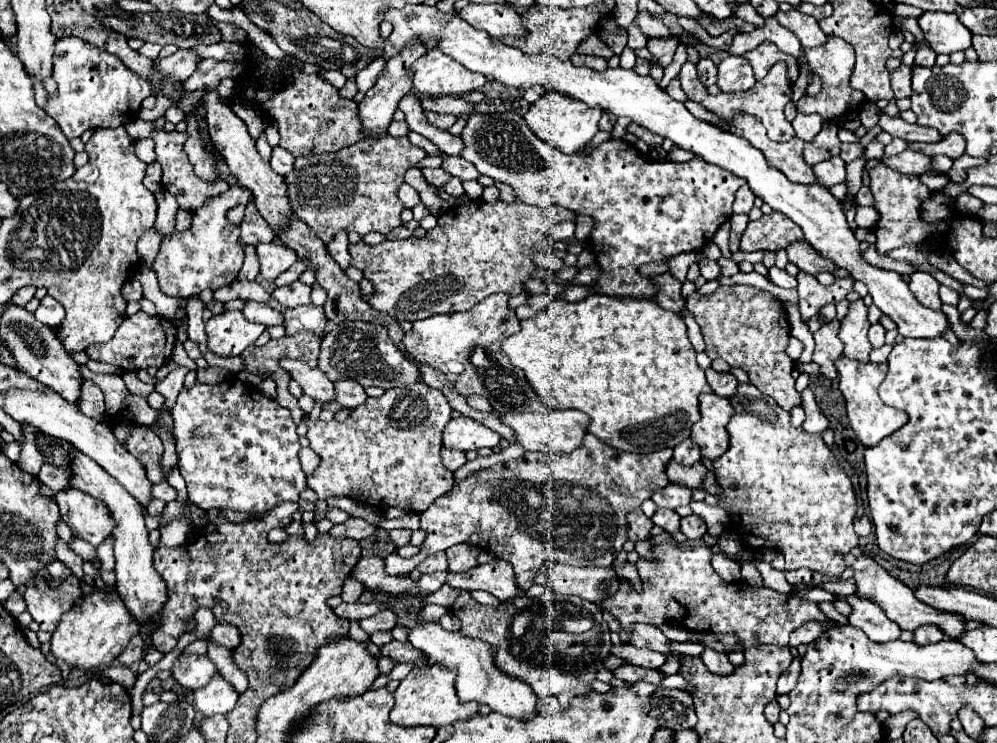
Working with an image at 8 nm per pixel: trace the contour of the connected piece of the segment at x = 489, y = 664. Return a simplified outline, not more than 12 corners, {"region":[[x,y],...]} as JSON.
{"region":[[418,597],[390,603],[398,625],[432,663],[458,673],[462,703],[536,717],[532,687],[502,675],[480,639],[418,623]]}

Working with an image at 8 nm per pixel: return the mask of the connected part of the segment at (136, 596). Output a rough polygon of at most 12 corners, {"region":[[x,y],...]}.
{"region":[[36,431],[70,469],[70,487],[102,501],[116,527],[116,591],[138,619],[166,603],[142,505],[72,443]]}

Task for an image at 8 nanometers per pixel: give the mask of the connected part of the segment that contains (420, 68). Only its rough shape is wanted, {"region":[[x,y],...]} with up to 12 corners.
{"region":[[438,49],[410,67],[420,99],[460,97],[488,81]]}

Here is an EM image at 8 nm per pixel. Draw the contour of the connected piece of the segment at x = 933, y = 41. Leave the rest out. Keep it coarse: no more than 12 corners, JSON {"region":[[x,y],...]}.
{"region":[[924,13],[918,25],[936,53],[972,47],[956,13]]}

